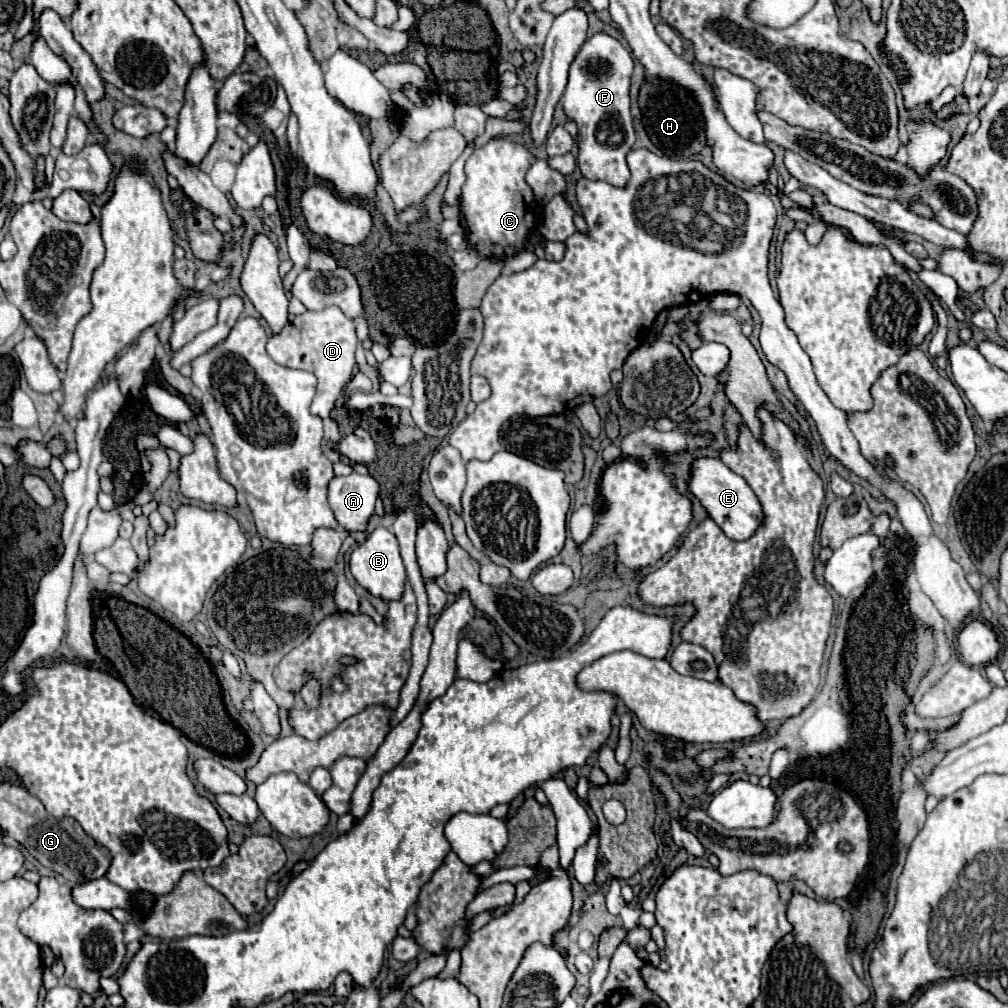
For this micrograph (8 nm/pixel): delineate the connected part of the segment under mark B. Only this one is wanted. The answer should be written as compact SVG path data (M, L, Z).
M383 526L375 528L371 532L371 536L359 548L355 548L351 552L349 566L351 566L351 572L357 580L357 584L363 586L365 590L369 590L371 596L387 600L387 602L399 600L403 596L407 574L405 574L405 566L403 566L403 560L401 560L401 554L399 554L397 538L387 528L383 528Z

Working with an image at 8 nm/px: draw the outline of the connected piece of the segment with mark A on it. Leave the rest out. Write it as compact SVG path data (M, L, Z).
M357 472L349 476L335 476L329 482L329 506L347 532L365 532L371 516L375 514L375 502L379 496L379 484L373 476L361 476Z

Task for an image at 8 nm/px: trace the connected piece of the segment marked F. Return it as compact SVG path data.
M595 34L585 40L581 52L571 64L569 84L563 92L565 114L579 126L577 166L587 180L603 180L611 186L625 188L629 168L625 156L635 144L635 130L629 112L629 80L633 74L631 54L611 36Z

